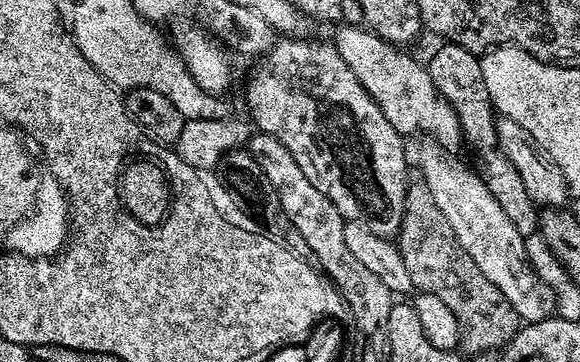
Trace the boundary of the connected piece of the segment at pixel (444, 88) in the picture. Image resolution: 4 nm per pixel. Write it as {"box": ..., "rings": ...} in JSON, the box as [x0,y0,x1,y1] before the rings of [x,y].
{"box":[427,44,539,236],"rings":[[[441,44],[441,47],[434,52],[433,59],[427,62],[427,69],[438,94],[447,104],[451,104],[459,120],[464,145],[466,147],[469,145],[473,149],[473,154],[481,165],[479,175],[487,184],[487,192],[495,196],[499,208],[503,208],[505,215],[511,219],[511,224],[515,224],[515,228],[519,228],[521,234],[528,236],[538,233],[539,206],[528,195],[522,177],[519,176],[514,164],[511,164],[503,154],[497,139],[499,118],[493,109],[493,101],[489,99],[487,83],[483,81],[480,57],[462,46]]]}

